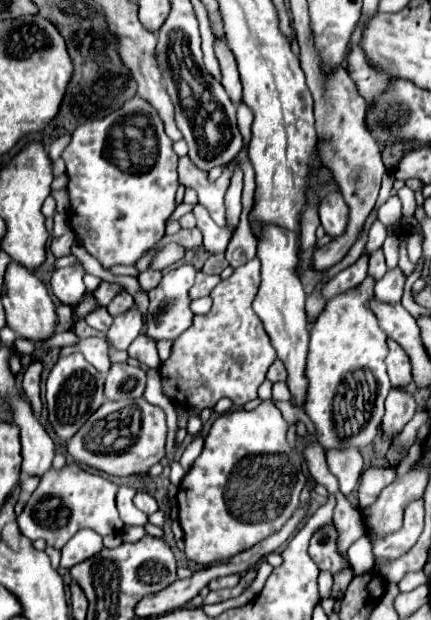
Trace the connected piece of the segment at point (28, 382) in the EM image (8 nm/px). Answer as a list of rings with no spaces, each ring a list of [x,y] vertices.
[[[33,360],[29,364],[29,368],[23,374],[23,390],[31,402],[33,412],[39,416],[41,412],[41,398],[39,398],[39,382],[41,382],[41,372],[43,372],[43,364],[39,360]]]

